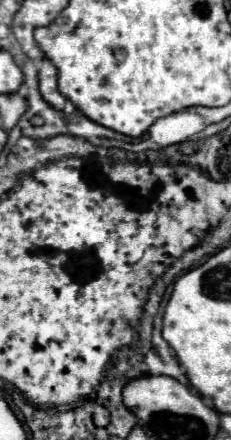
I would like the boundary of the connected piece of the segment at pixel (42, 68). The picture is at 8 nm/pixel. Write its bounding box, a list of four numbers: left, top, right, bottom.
[38,59,66,111]

